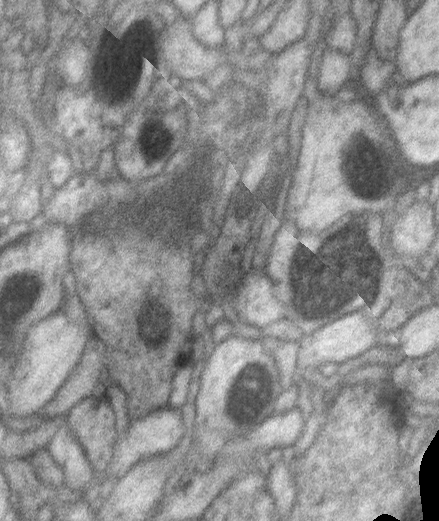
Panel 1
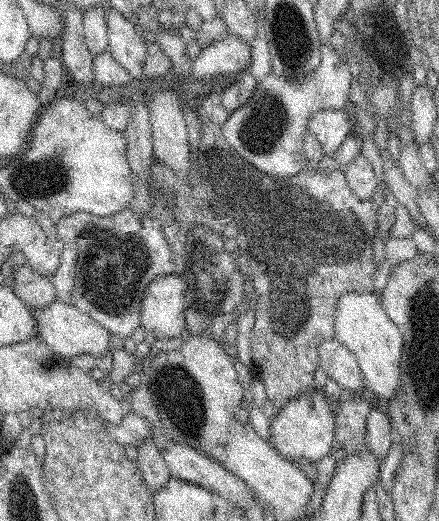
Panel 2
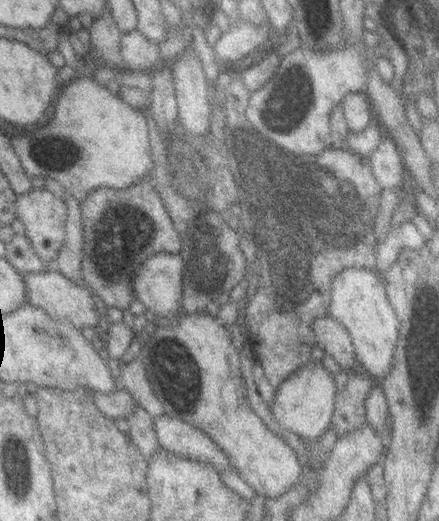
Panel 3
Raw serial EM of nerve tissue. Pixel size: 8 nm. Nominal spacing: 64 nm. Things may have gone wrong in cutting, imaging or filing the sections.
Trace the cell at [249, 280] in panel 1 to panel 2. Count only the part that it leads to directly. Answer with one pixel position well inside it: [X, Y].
[161, 313]

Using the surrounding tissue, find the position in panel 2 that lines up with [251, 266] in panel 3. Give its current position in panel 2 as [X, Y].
[249, 286]

